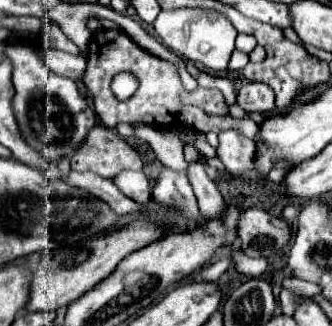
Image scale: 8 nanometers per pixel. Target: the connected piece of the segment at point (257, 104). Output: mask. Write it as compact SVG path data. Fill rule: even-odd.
M247 83L239 89L237 103L249 113L269 113L275 107L275 95L267 83Z

